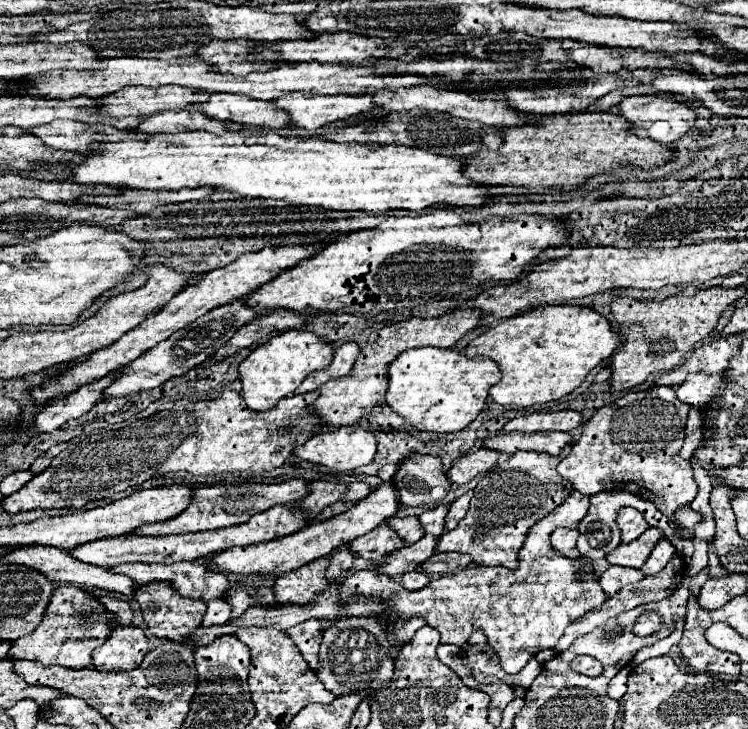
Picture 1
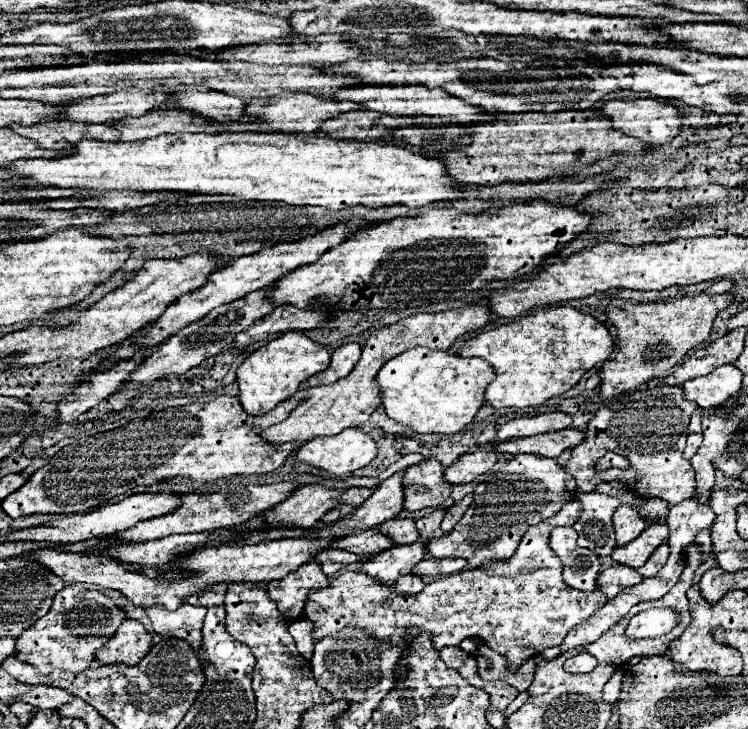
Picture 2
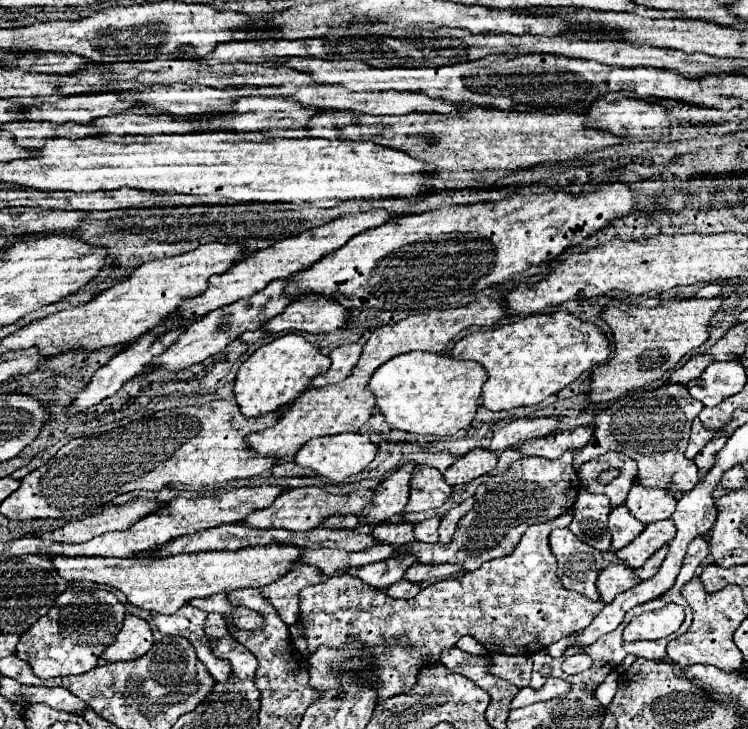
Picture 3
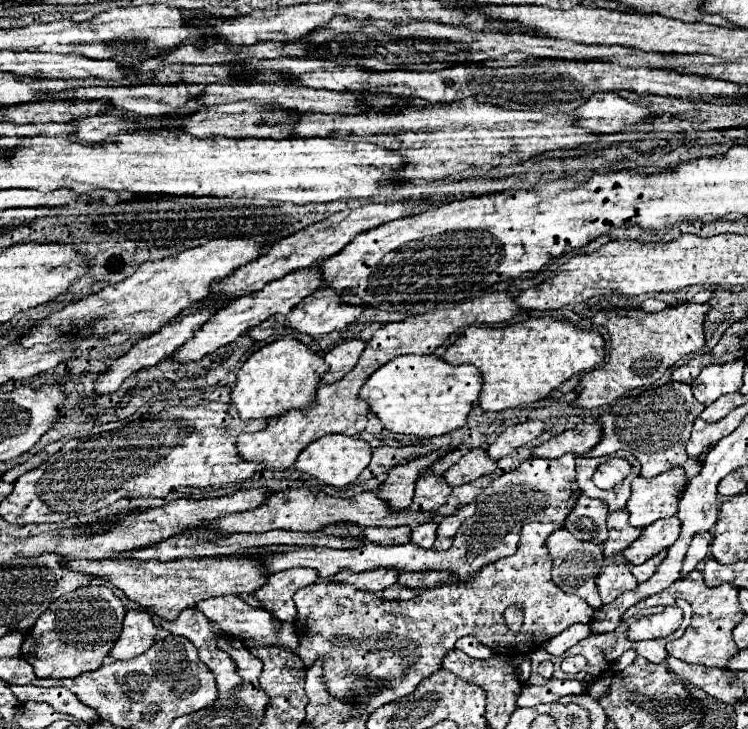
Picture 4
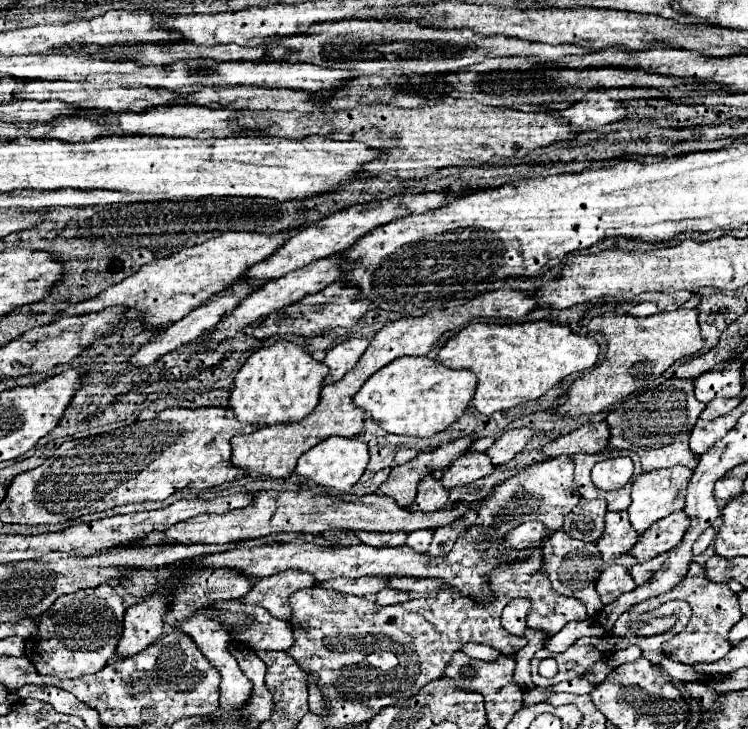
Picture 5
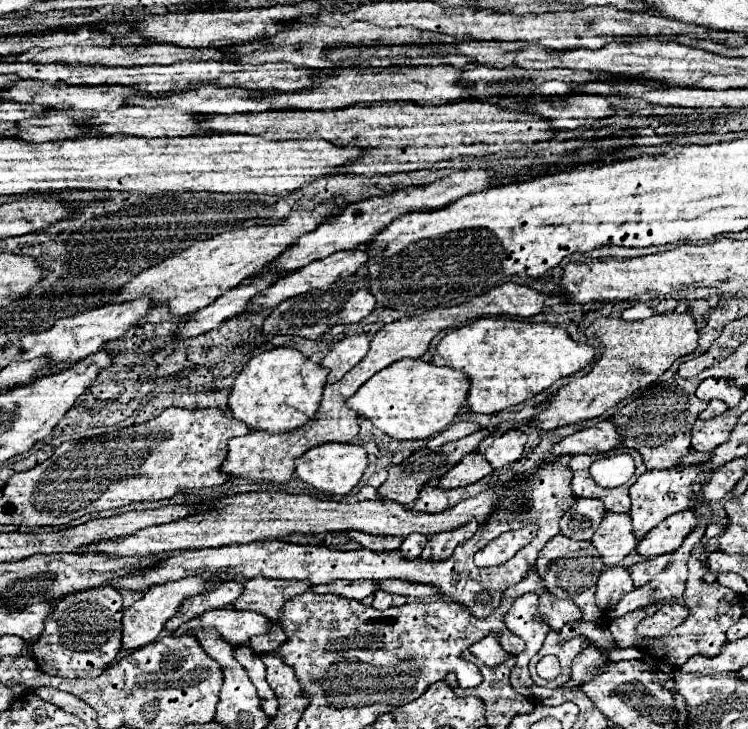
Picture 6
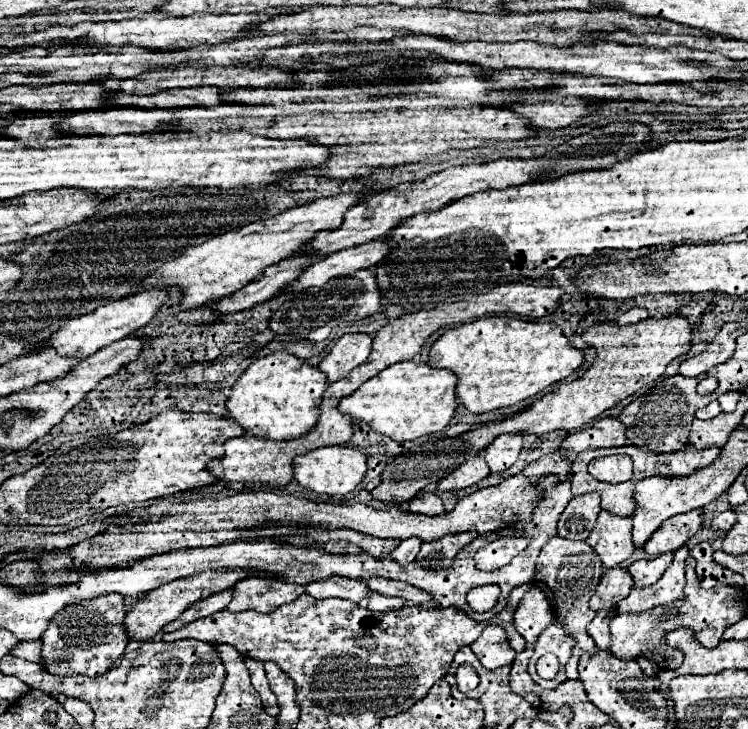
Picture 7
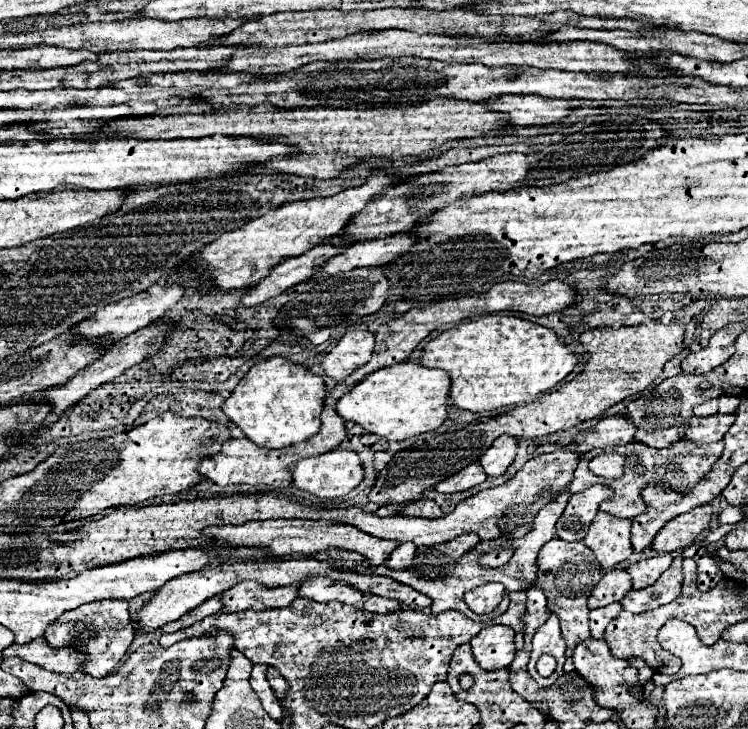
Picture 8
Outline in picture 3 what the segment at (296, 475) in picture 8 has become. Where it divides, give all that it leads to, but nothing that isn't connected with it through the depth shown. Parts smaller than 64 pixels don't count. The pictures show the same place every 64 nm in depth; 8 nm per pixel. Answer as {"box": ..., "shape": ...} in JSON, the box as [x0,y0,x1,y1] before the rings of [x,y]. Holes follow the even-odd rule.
{"box":[296,432,376,482],"shape":[[[346,432],[346,434],[336,434],[336,436],[322,436],[306,442],[298,452],[296,452],[296,462],[304,468],[312,468],[320,476],[332,480],[332,482],[344,482],[346,478],[356,476],[360,470],[364,470],[376,456],[376,446],[370,442],[366,434],[358,432]]]}

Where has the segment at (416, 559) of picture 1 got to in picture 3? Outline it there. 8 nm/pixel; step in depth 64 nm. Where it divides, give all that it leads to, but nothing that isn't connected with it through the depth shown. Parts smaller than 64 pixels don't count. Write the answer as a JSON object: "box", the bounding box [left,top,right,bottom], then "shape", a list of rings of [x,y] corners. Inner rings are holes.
{"box":[348,556,416,588],"shape":[[[396,556],[396,560],[382,560],[380,564],[366,564],[360,568],[350,568],[348,574],[358,576],[374,588],[388,588],[390,584],[402,580],[404,572],[416,562],[416,556]]]}

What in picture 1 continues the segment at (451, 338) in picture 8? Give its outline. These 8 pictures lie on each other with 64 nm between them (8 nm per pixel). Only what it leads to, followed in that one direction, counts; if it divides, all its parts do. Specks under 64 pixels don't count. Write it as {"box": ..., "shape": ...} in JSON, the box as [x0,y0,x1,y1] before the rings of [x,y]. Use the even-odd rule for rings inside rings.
{"box":[466,304,620,408],"shape":[[[548,304],[536,306],[486,330],[468,344],[466,354],[488,356],[500,366],[502,380],[490,388],[490,398],[496,404],[528,408],[560,400],[574,392],[602,360],[612,356],[618,344],[620,336],[614,334],[612,324],[602,314],[574,304]]]}

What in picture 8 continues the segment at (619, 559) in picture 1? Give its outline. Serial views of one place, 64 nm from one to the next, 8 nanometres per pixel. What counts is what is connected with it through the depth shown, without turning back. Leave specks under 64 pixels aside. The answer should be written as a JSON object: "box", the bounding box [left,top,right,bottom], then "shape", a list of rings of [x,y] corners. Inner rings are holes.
{"box":[650,506,712,552],"shape":[[[698,506],[686,514],[672,518],[664,528],[656,534],[650,548],[656,552],[676,552],[684,550],[694,542],[694,538],[708,526],[712,520],[712,506]]]}

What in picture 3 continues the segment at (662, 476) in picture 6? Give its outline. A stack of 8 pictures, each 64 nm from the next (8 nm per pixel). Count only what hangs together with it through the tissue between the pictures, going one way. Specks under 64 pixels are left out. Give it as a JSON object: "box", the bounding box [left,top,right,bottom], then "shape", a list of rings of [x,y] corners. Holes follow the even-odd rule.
{"box":[626,484,676,524],"shape":[[[634,484],[628,492],[626,506],[640,522],[650,524],[658,520],[666,520],[672,516],[676,500],[666,490],[650,490],[640,484]]]}

